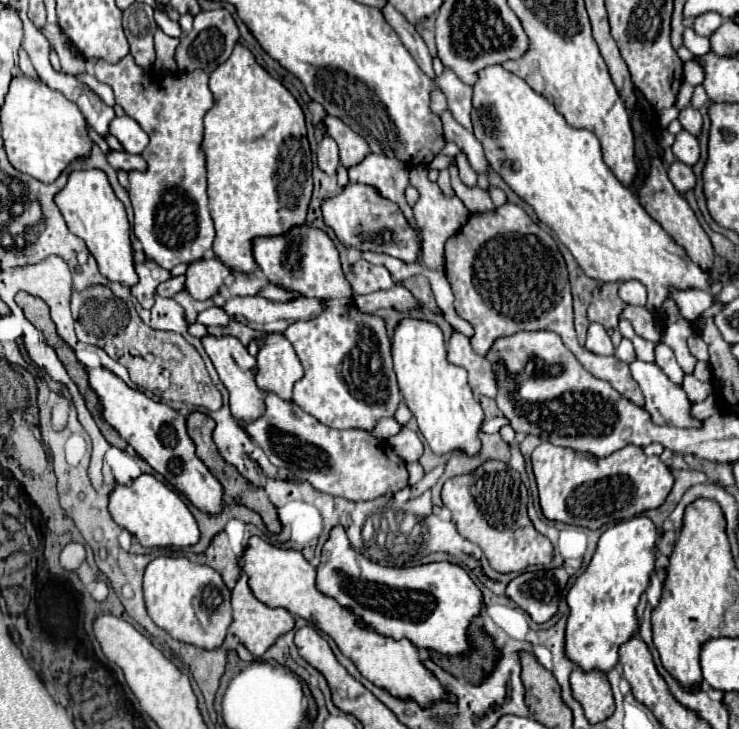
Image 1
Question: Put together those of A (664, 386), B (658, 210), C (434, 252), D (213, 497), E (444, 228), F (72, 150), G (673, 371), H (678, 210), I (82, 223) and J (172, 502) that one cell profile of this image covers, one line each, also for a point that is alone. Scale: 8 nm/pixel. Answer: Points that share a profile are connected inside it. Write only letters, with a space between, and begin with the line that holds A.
A
B H
C E
D
F
G
I
J

